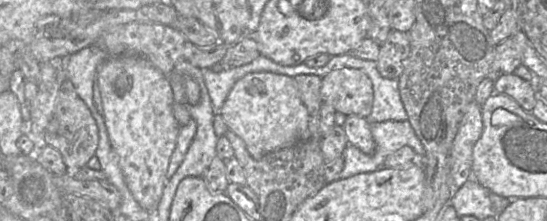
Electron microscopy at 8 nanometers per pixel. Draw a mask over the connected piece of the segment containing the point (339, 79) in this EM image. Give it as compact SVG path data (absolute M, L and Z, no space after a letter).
M342 68L322 76L321 97L323 104L332 106L345 116L368 117L373 106L373 85L366 73L355 68Z

